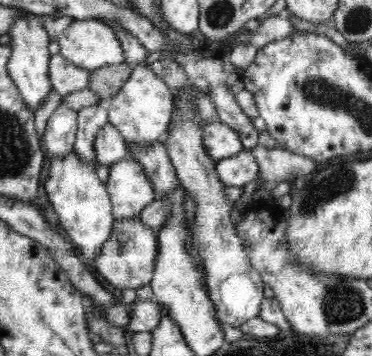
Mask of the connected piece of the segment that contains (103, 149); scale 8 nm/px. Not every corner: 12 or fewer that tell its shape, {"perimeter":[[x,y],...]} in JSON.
{"perimeter":[[109,123],[97,133],[98,165],[130,156],[121,132]]}

